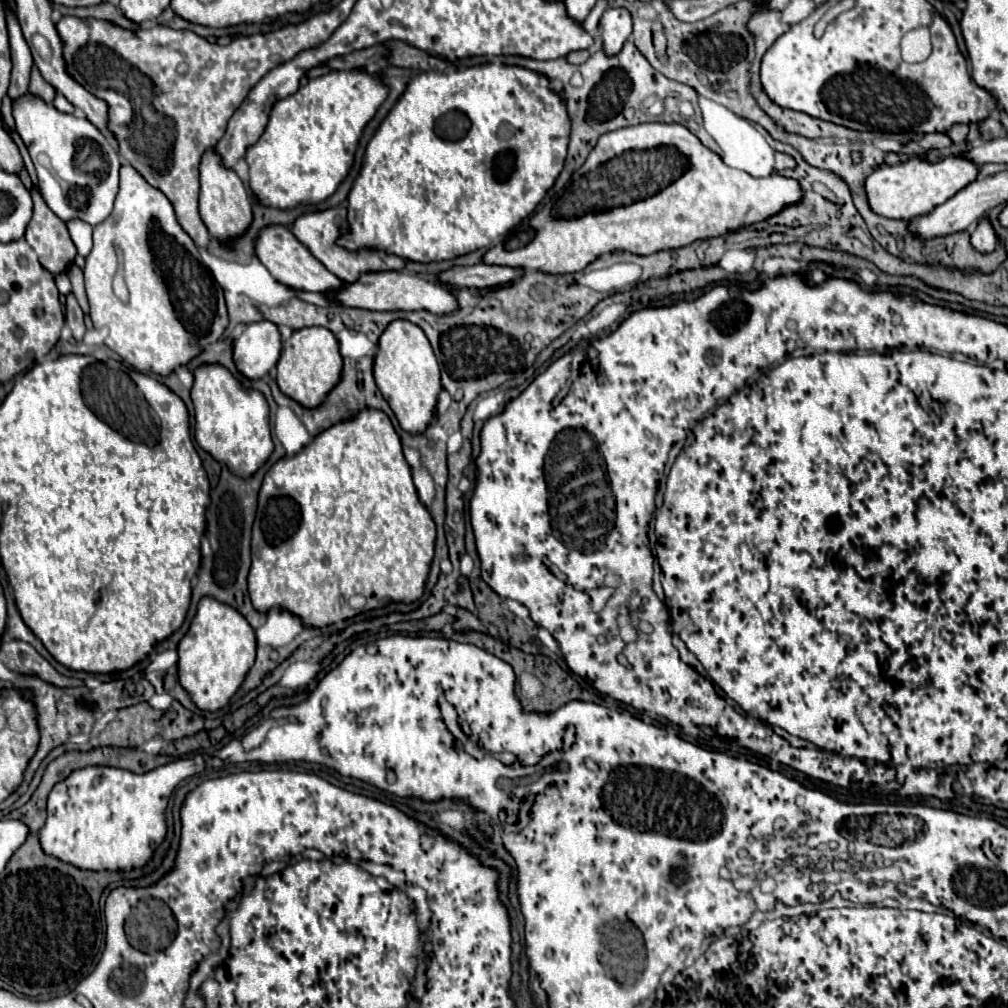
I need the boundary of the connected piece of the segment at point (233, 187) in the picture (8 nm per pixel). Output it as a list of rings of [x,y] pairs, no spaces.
[[[214,147],[206,149],[200,159],[200,217],[210,235],[218,241],[238,237],[252,221],[252,205],[246,187],[242,185],[236,171],[224,167]]]

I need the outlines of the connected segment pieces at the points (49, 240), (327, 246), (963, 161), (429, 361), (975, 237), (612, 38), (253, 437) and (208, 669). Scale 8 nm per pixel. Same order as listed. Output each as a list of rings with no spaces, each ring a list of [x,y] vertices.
[[[32,189],[34,215],[26,227],[26,241],[36,249],[40,261],[50,273],[62,273],[74,261],[76,247],[66,231],[66,225],[56,217],[44,199]]]
[[[338,205],[338,207],[330,207],[324,211],[312,211],[312,213],[304,213],[300,217],[296,217],[296,221],[290,225],[290,231],[294,233],[294,237],[328,269],[332,271],[336,277],[340,277],[342,281],[356,281],[362,273],[366,271],[394,271],[394,269],[402,269],[404,261],[398,255],[386,253],[386,251],[378,251],[378,249],[358,249],[358,251],[348,251],[344,247],[340,247],[336,241],[348,233],[348,219],[346,219],[346,207]]]
[[[952,151],[948,155],[942,155],[934,163],[930,163],[924,157],[912,157],[904,163],[884,165],[866,179],[866,193],[874,213],[890,219],[912,219],[930,213],[936,205],[942,205],[944,201],[954,197],[976,177],[978,177],[976,163],[960,155],[960,151]]]
[[[396,319],[386,325],[374,355],[374,379],[384,399],[390,403],[400,427],[408,433],[424,431],[436,409],[436,397],[442,385],[438,361],[428,343],[428,337],[420,327],[404,319]]]
[[[982,217],[976,223],[974,231],[972,231],[972,245],[974,245],[974,249],[978,249],[982,253],[990,253],[990,251],[994,251],[996,243],[998,243],[998,237],[994,233],[992,221],[988,217]]]
[[[610,7],[604,11],[600,23],[604,27],[604,51],[616,55],[632,33],[632,15],[624,7]]]
[[[204,363],[194,369],[192,385],[194,403],[194,437],[198,445],[216,461],[226,463],[236,475],[252,475],[274,451],[268,423],[268,403],[252,387],[244,387],[224,365]]]
[[[202,597],[190,629],[178,643],[178,675],[182,687],[202,711],[224,707],[238,691],[244,675],[254,665],[256,635],[250,623],[234,607],[214,597]]]

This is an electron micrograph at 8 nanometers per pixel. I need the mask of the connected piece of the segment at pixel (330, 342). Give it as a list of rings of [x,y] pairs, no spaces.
[[[304,327],[296,329],[290,339],[284,343],[284,351],[276,365],[278,369],[278,387],[284,395],[292,397],[304,407],[318,407],[324,401],[324,395],[340,379],[342,357],[338,353],[338,341],[332,331],[326,327]]]

